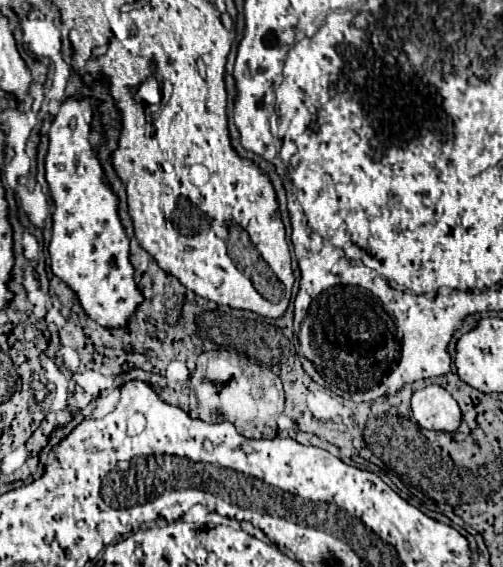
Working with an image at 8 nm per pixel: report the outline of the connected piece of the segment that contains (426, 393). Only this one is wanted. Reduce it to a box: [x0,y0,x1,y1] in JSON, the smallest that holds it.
[411,384,461,432]

